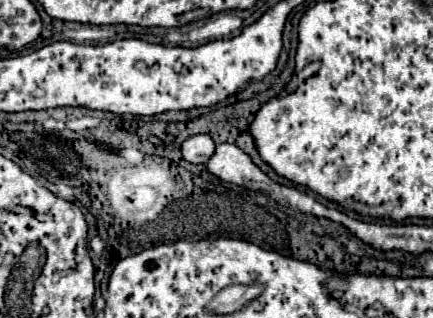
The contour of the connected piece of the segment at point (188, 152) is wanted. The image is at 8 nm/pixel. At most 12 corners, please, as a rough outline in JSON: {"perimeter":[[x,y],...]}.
{"perimeter":[[196,134],[182,142],[182,158],[204,164],[214,154],[208,134]]}

